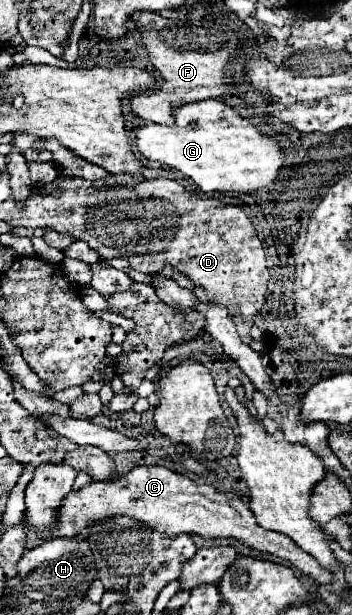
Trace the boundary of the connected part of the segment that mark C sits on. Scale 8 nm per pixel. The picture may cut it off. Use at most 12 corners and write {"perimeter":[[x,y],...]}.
{"perimeter":[[165,466],[73,490],[53,536],[111,516],[167,536],[233,538],[289,560],[315,584],[329,570],[263,530],[241,496]]}

